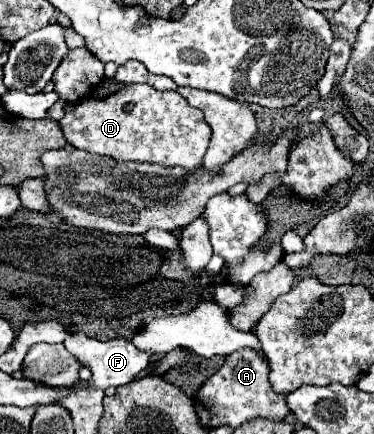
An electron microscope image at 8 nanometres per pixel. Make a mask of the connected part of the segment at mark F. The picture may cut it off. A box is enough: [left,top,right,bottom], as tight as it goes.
[64,333,150,391]

